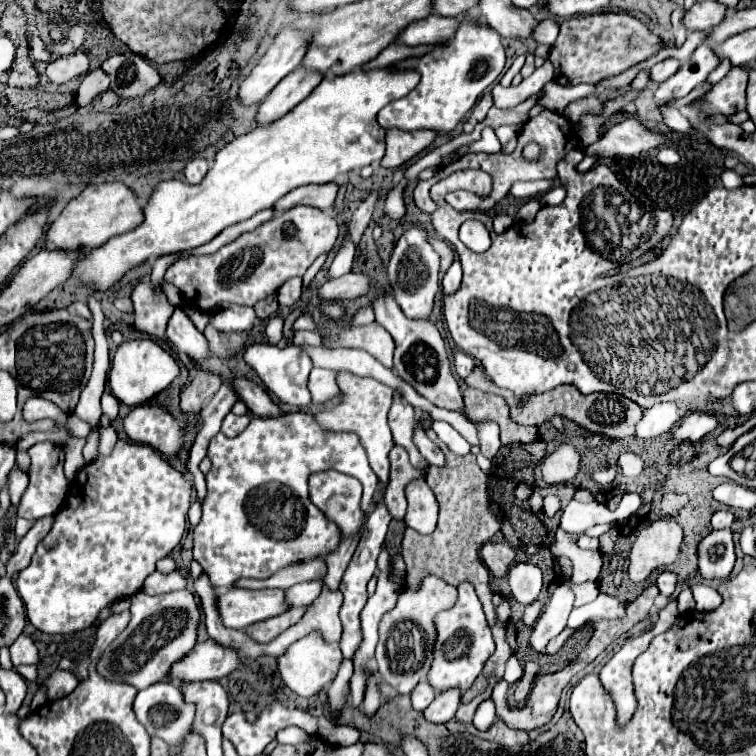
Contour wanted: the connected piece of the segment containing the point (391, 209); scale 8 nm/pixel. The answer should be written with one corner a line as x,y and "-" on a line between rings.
404,177
400,183
389,192
385,198
385,214
391,220
401,220
405,214
405,202
403,202
403,189
407,187
407,179

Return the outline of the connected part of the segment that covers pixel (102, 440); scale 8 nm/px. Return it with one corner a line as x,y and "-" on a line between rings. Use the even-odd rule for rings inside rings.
107,426
107,428
101,428
99,430
99,454
109,454
113,450
117,442
117,432
113,426

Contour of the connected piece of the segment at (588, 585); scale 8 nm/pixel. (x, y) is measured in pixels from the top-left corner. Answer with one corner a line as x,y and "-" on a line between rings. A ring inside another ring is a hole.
571,578
566,579
563,584
572,585
573,592
576,592
575,603
583,603
583,601
593,601
598,596
598,586
596,582
585,582
575,585
571,582

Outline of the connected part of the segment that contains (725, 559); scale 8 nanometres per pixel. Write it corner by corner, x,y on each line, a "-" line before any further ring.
713,530
699,542
699,574
703,580
725,580
735,564
731,530

